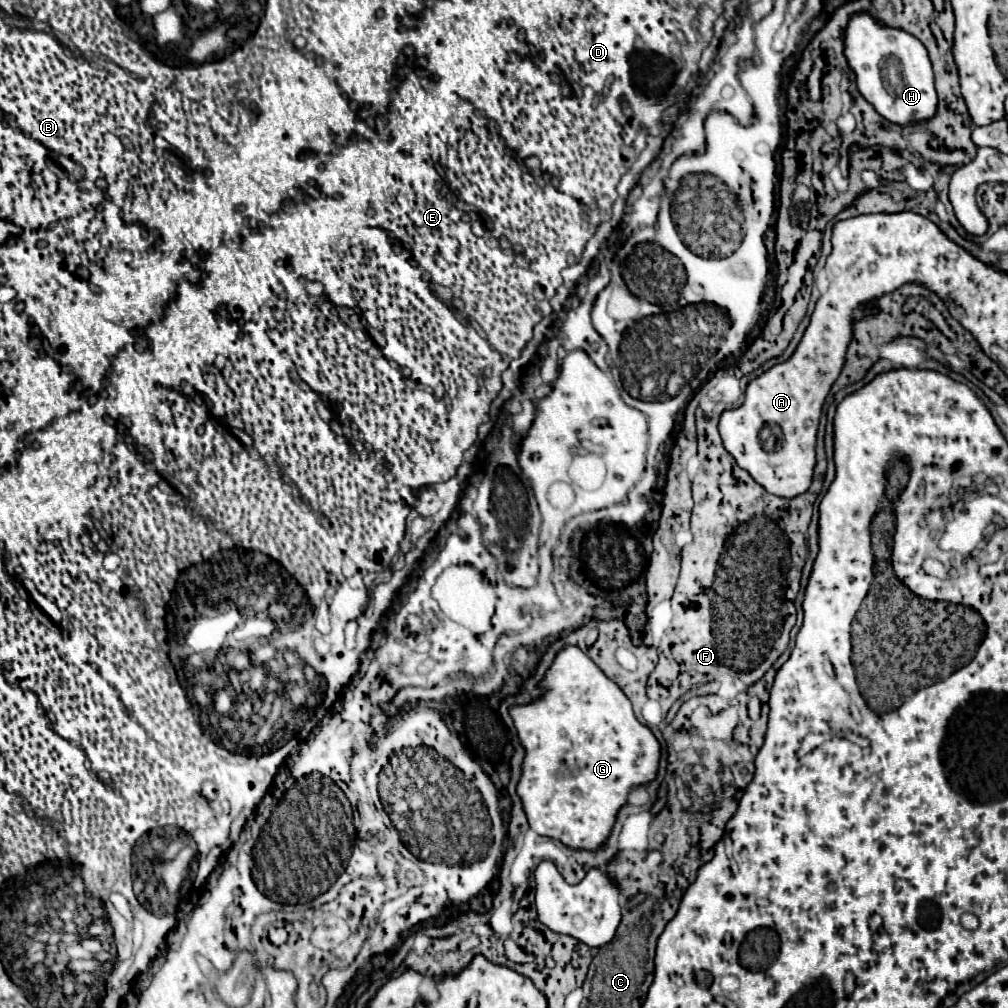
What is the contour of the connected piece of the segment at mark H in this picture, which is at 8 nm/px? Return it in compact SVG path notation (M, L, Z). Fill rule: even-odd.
M855 14L845 30L845 56L855 72L861 96L891 124L927 122L937 112L931 60L925 46L911 34L881 26L871 14Z

